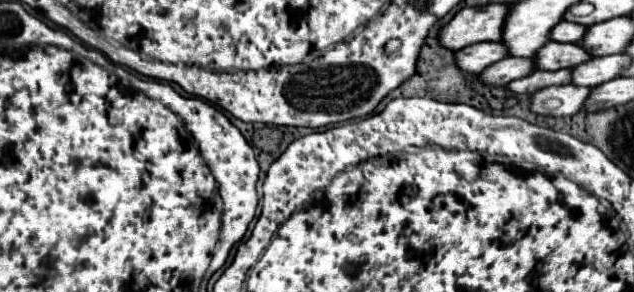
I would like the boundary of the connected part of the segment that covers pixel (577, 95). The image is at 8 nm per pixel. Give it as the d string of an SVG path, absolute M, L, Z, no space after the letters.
M561 85L561 87L545 87L531 95L529 109L543 117L567 117L581 111L583 101L591 93L589 87L577 85Z

